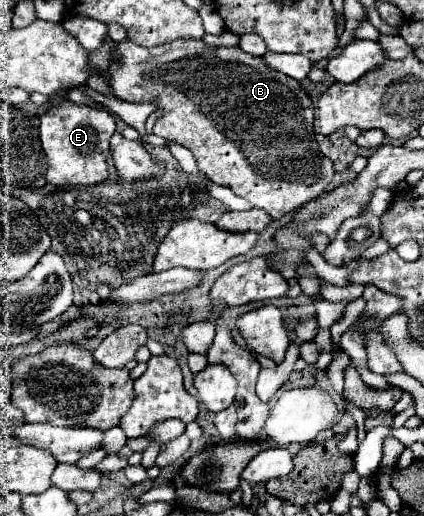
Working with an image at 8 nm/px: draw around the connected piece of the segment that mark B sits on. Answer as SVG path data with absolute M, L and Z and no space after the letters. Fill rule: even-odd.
M124 39L122 43L116 43L116 59L110 63L110 67L106 69L108 73L108 85L112 89L112 93L118 99L124 101L156 101L158 109L162 111L162 117L156 119L154 123L154 133L160 137L166 137L168 141L174 141L186 149L190 149L198 161L200 171L214 183L230 187L234 195L248 199L254 207L264 209L272 219L282 219L286 213L290 213L294 207L308 203L318 191L326 189L334 177L334 169L332 169L332 161L320 153L316 137L314 137L314 105L312 99L306 95L306 91L300 87L300 83L288 75L282 75L278 71L274 71L272 67L266 67L266 63L262 63L262 57L244 53L240 47L210 47L206 45L202 39L176 39L176 43L162 43L158 47L142 47L130 39Z

